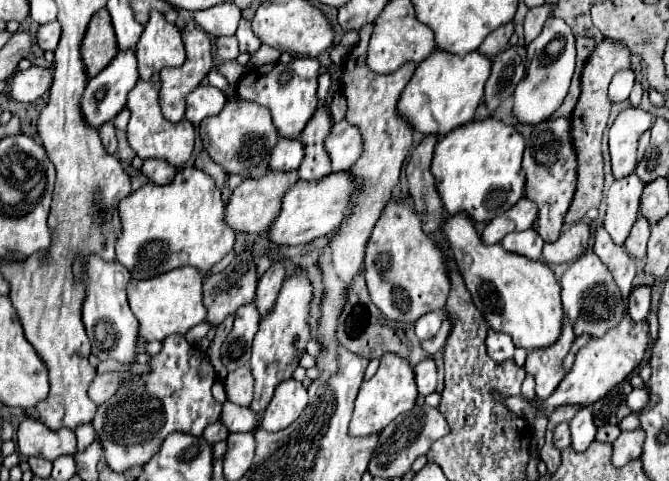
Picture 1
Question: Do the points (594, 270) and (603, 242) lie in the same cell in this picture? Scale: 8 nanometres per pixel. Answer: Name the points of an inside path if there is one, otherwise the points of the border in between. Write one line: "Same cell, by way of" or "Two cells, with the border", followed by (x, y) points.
Two cells, with the border (590, 248), (603, 260), (603, 263), (607, 265), (609, 271), (612, 273), (612, 276), (614, 277), (615, 283), (619, 286), (622, 296), (626, 300)

